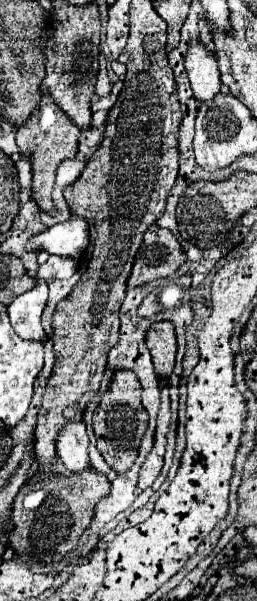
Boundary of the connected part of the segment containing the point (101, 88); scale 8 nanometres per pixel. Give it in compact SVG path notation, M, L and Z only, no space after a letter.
M100 52L98 56L98 64L100 64L100 74L98 74L98 82L96 82L96 94L98 96L108 96L110 90L112 90L112 82L106 74L106 60L104 60L104 54Z

